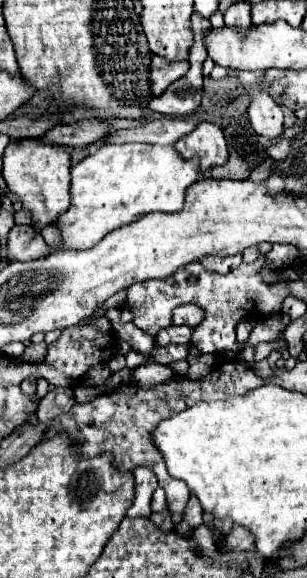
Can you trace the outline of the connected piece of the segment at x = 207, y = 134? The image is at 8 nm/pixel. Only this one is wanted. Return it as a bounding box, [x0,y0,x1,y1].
[175,121,227,171]

